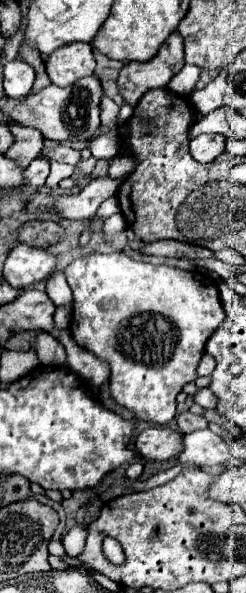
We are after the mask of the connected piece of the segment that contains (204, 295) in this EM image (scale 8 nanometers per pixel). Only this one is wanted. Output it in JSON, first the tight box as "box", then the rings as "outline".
{"box":[64,252,224,424],"outline":[[[124,252],[82,254],[64,268],[74,294],[72,322],[68,326],[74,342],[110,366],[110,396],[128,408],[138,420],[168,424],[176,416],[176,396],[184,384],[196,380],[196,366],[208,338],[224,322],[218,282],[202,272],[188,272],[166,264],[140,262]]]}

